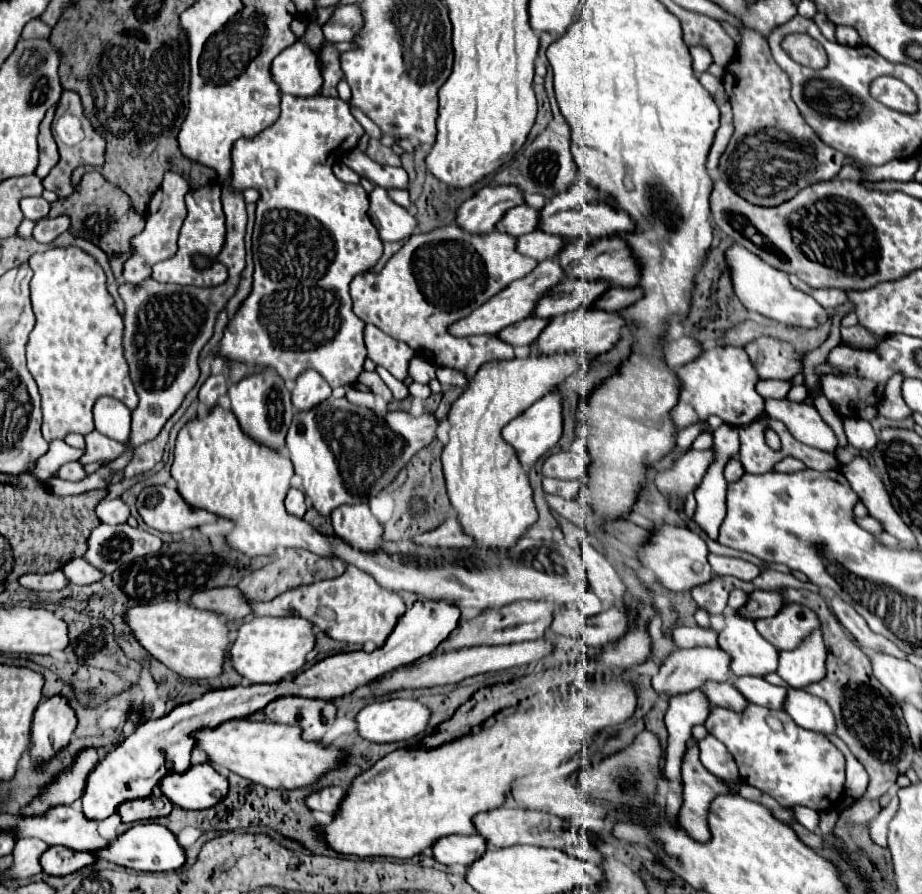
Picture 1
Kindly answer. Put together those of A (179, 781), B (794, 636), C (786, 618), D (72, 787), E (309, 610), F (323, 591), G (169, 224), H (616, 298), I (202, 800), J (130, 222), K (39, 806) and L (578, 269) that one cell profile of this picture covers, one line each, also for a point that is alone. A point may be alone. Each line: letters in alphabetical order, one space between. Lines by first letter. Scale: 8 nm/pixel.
A I
B C
D K
E F
G
H
J
L

